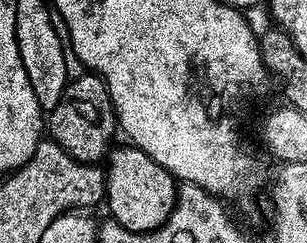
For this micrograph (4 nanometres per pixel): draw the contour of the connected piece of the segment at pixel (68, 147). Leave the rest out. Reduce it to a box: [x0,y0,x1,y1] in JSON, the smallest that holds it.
[47,73,118,164]

